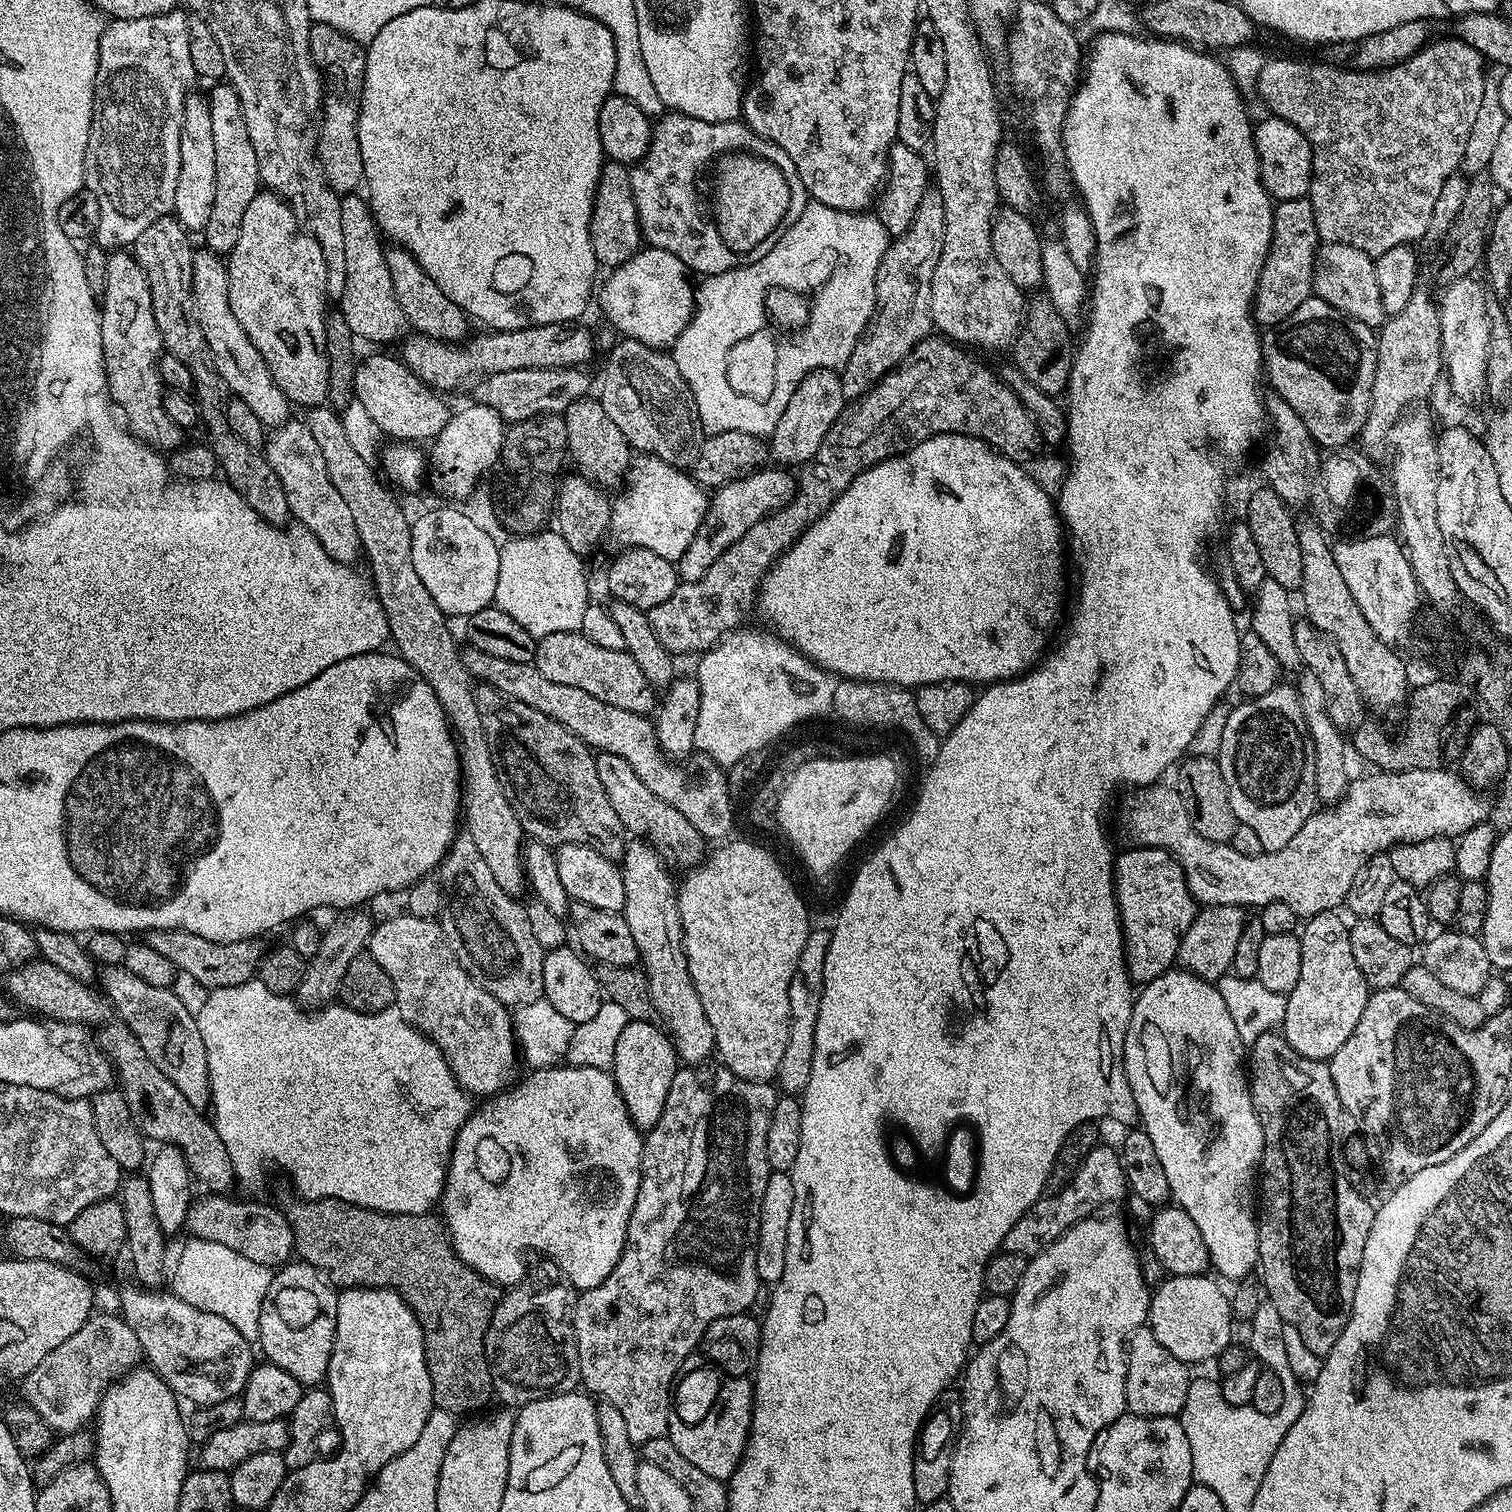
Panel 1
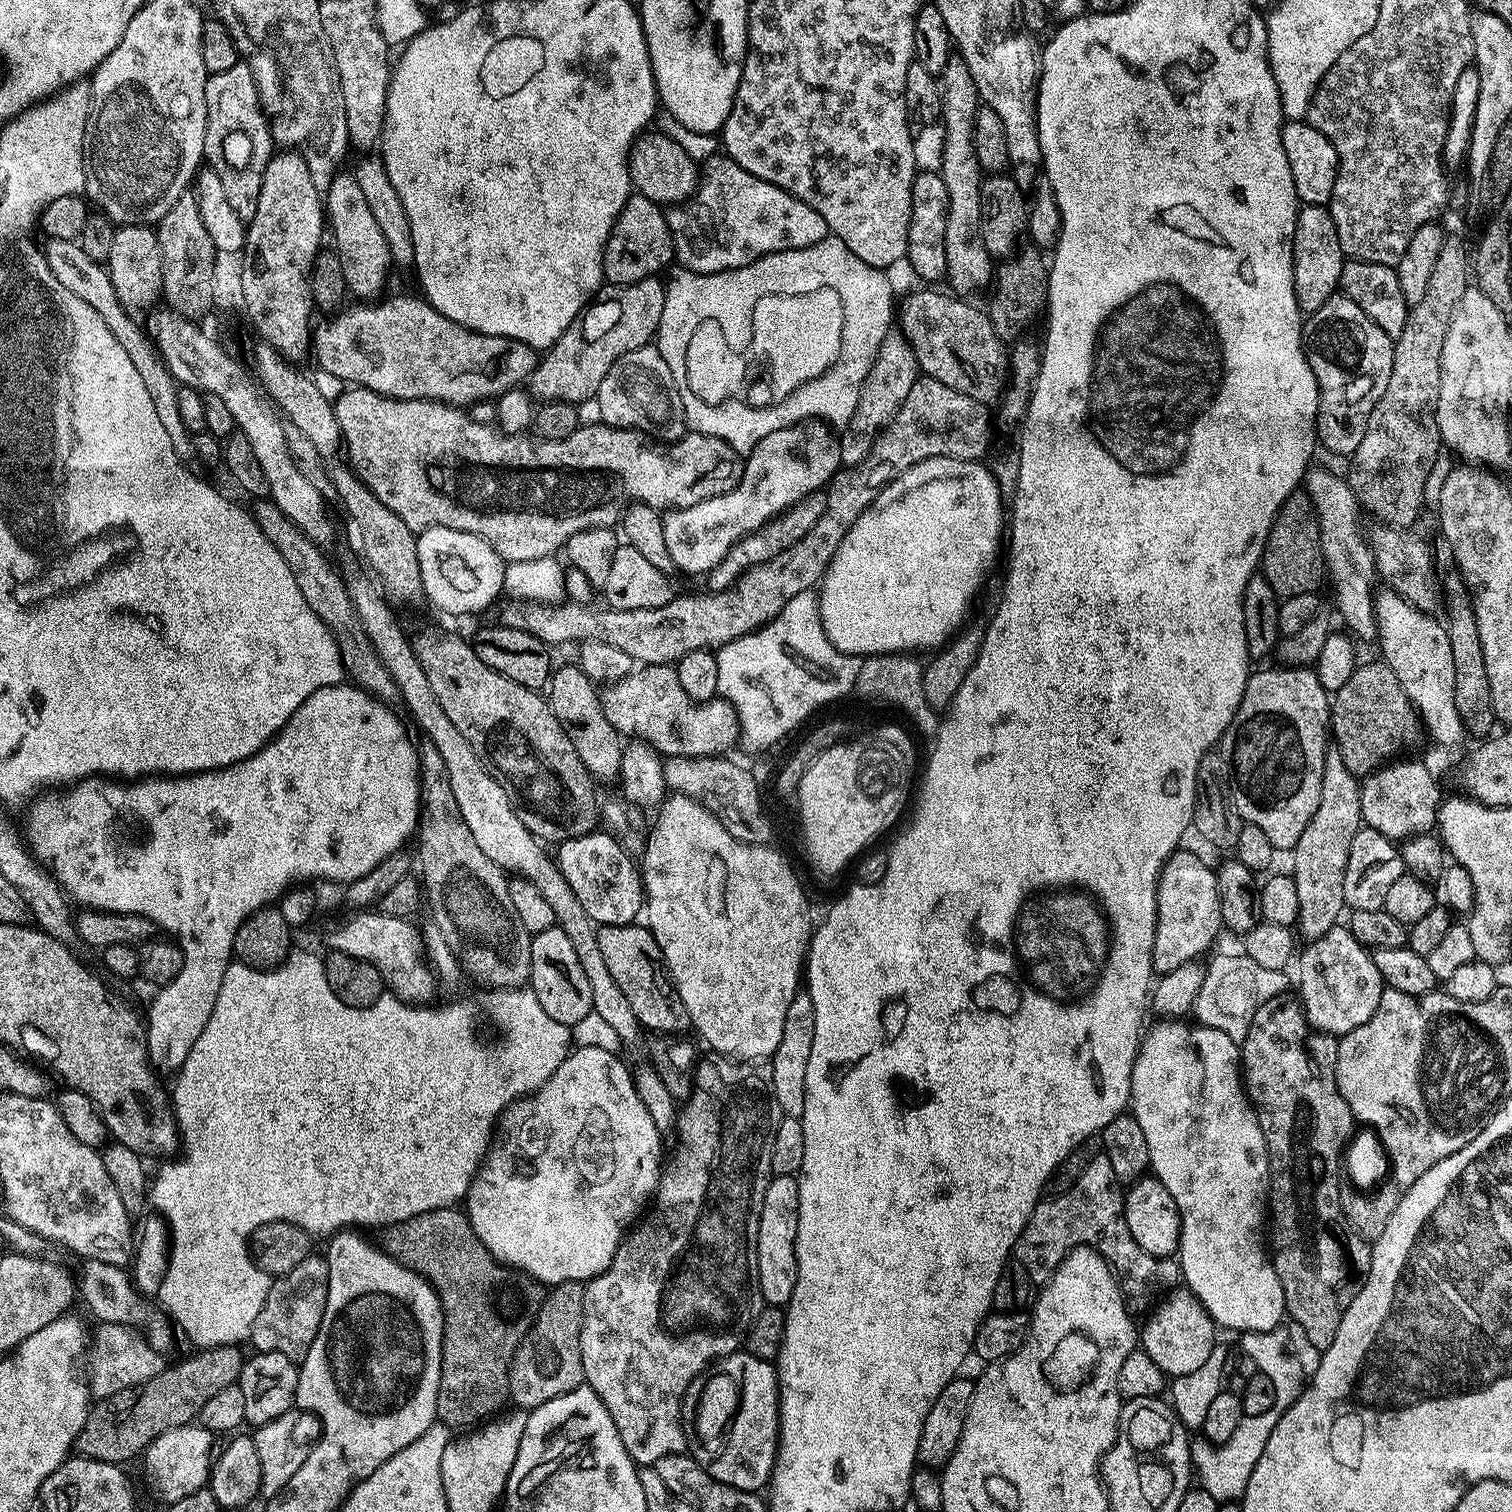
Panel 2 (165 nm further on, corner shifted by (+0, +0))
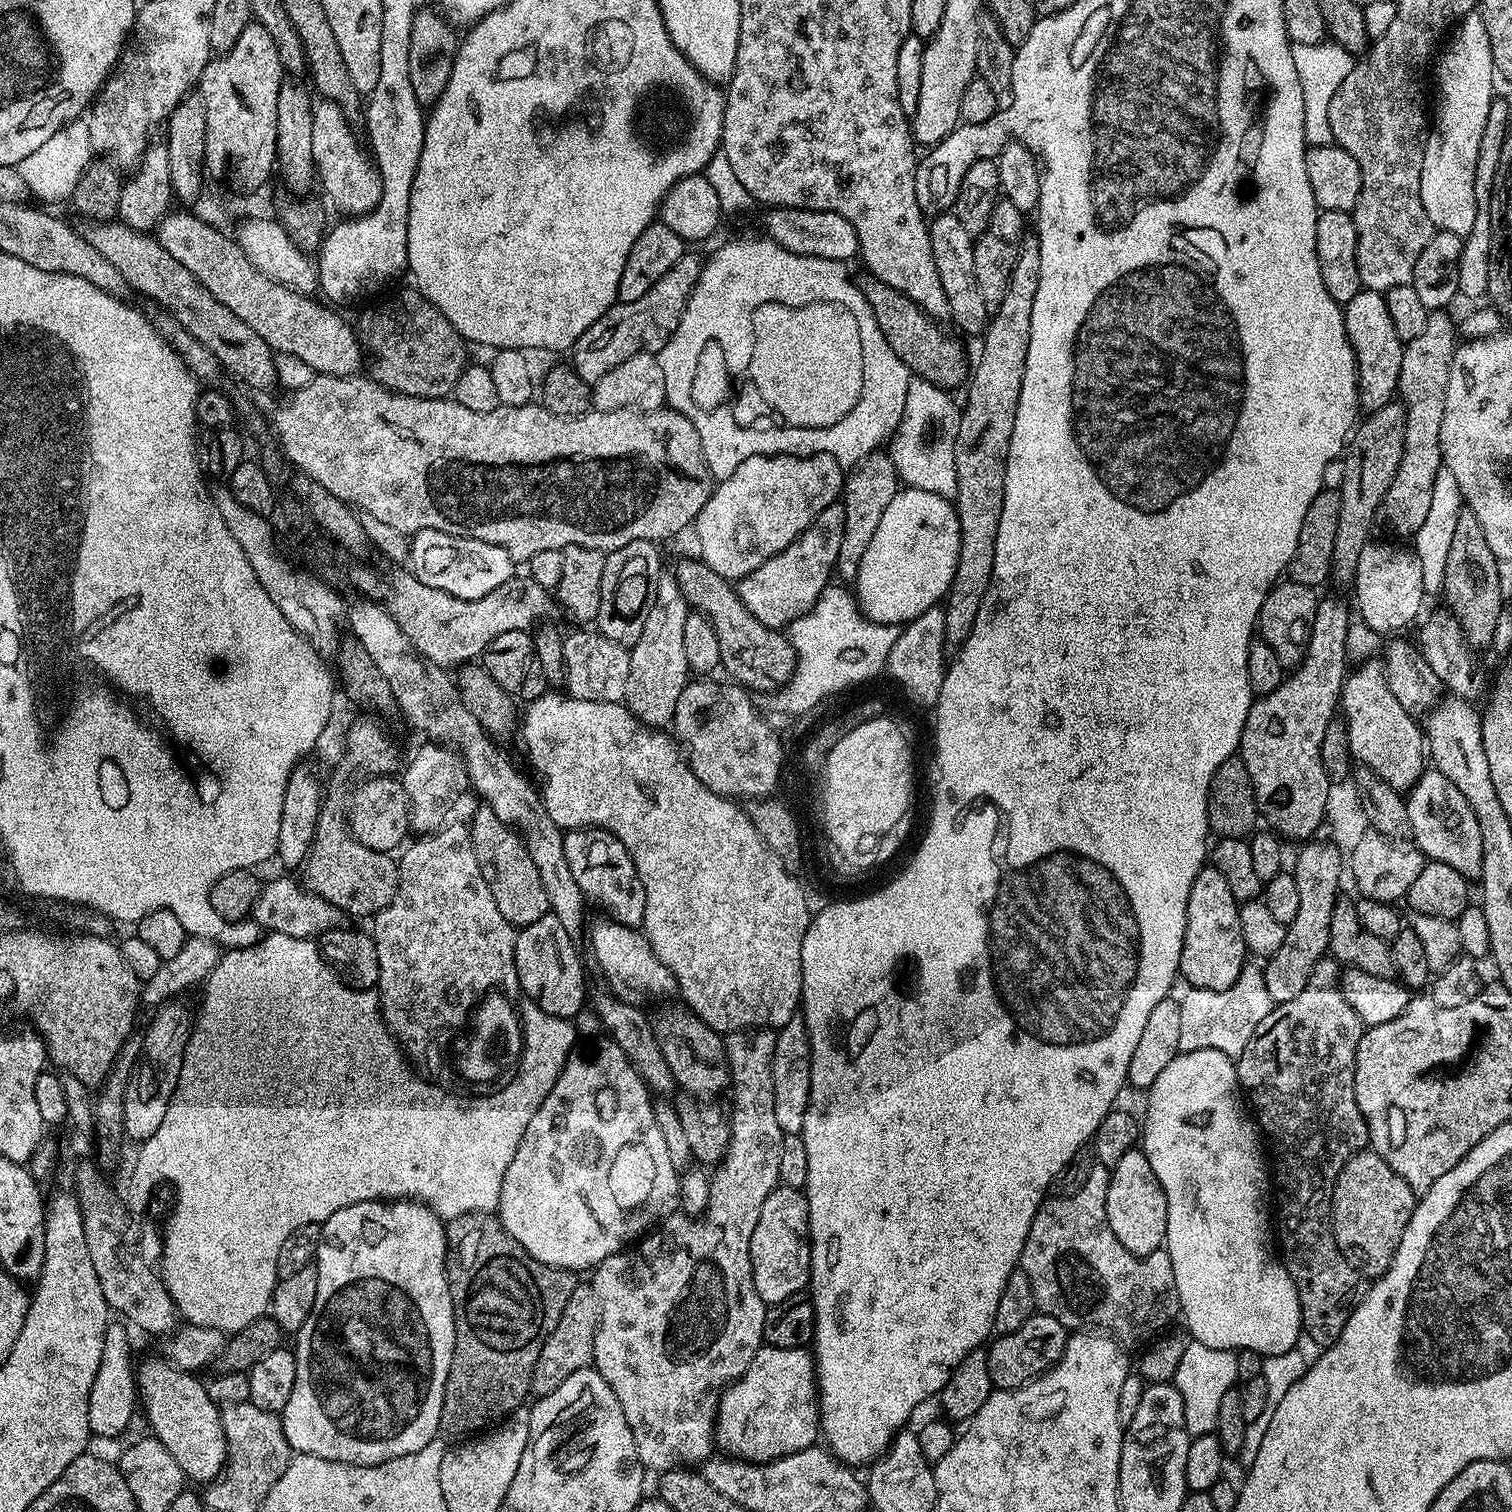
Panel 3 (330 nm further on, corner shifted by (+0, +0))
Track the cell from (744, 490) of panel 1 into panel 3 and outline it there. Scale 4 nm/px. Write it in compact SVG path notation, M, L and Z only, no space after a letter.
M843 503L826 506L818 518L786 550L774 554L758 570L746 574L735 585L742 606L762 622L777 630L787 629L792 621L806 614L816 604L822 590L828 587L836 572L838 549L842 547L842 534L846 530L846 510Z

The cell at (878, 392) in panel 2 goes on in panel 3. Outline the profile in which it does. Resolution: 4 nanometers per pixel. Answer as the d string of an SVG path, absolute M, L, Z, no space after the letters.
M884 450L871 452L847 473L842 493L842 503L846 510L846 530L842 534L842 547L838 549L836 559L836 572L841 576L841 581L855 581L862 554L866 554L866 546L870 546L870 538L874 538L874 530L878 530L878 521L882 519L886 506L890 506L890 498L894 498L901 484L891 455Z

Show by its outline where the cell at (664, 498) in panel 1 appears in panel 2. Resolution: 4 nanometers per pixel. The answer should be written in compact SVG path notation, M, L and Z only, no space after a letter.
M802 420L799 424L790 424L787 428L774 430L774 434L766 434L766 438L762 438L762 442L758 442L751 452L747 453L744 473L734 490L723 492L714 498L706 498L689 508L669 511L663 517L662 534L666 538L666 550L670 550L673 565L692 576L698 575L699 572L700 575L707 574L714 566L718 566L718 562L722 562L722 558L726 558L726 554L742 537L763 528L769 520L775 520L780 513L787 508L793 508L812 492L821 491L841 468L840 441L837 433L822 420Z

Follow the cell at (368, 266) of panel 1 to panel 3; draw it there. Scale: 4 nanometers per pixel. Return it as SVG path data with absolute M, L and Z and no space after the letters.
M321 99L319 103L313 107L312 110L312 121L314 126L312 127L312 149L314 149L314 166L316 167L316 175L318 177L318 184L321 184L324 187L323 195L326 197L327 203L333 208L336 207L338 211L341 212L340 216L344 218L359 217L364 216L370 211L374 211L375 207L378 206L379 199L382 198L382 182L380 181L379 170L376 168L376 165L373 163L373 157L369 155L366 151L365 145L362 143L360 145L360 140L356 137L356 130L353 128L353 125L348 123L347 118L344 117L344 111L335 102L332 100Z

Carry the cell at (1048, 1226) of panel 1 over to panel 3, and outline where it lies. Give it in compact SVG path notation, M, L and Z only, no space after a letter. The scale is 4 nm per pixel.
M1096 1162L1090 1170L1090 1178L1086 1178L1078 1194L1045 1199L1034 1214L1034 1222L1030 1222L1030 1234L1026 1234L1018 1266L1026 1278L1030 1278L1037 1309L1049 1321L1057 1320L1067 1330L1080 1330L1085 1326L1103 1330L1115 1337L1125 1349L1133 1350L1155 1341L1164 1330L1160 1328L1181 1315L1180 1299L1174 1282L1174 1266L1167 1251L1135 1256L1122 1246L1122 1242L1118 1242L1118 1238L1114 1238L1114 1230L1110 1230L1106 1218L1106 1190L1111 1177L1111 1171Z

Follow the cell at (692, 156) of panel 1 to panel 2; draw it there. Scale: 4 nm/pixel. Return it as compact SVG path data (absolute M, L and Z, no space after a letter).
M727 158L707 161L703 165L702 179L696 185L696 191L684 203L669 207L666 215L675 259L683 267L702 274L741 268L766 254L814 246L830 235L826 218L822 218L818 210L806 206L806 202L791 196L786 190L742 170L742 166Z

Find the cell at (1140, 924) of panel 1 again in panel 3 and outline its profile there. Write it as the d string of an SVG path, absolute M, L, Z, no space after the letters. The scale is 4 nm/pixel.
M1211 866L1200 869L1198 878L1194 878L1194 886L1190 890L1190 902L1186 906L1186 934L1180 955L1179 975L1185 980L1185 985L1206 990L1227 990L1246 965L1246 949L1242 938L1242 922L1240 921L1240 904L1230 894L1230 885L1226 878L1218 874L1218 870Z

